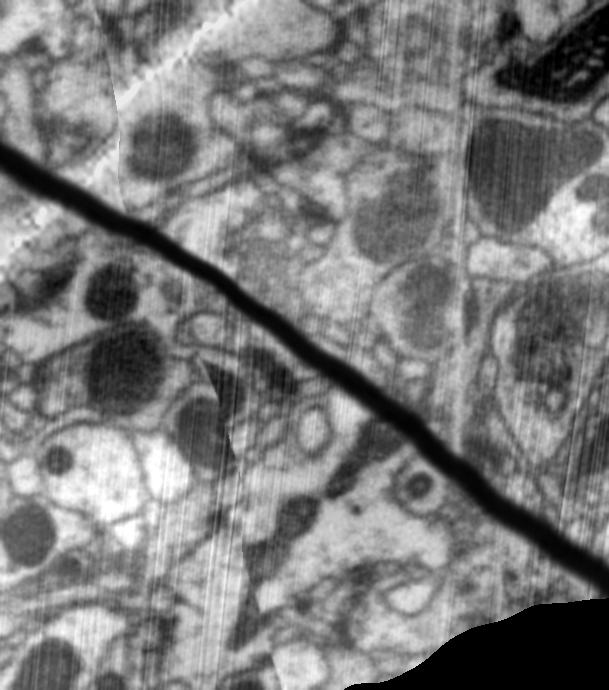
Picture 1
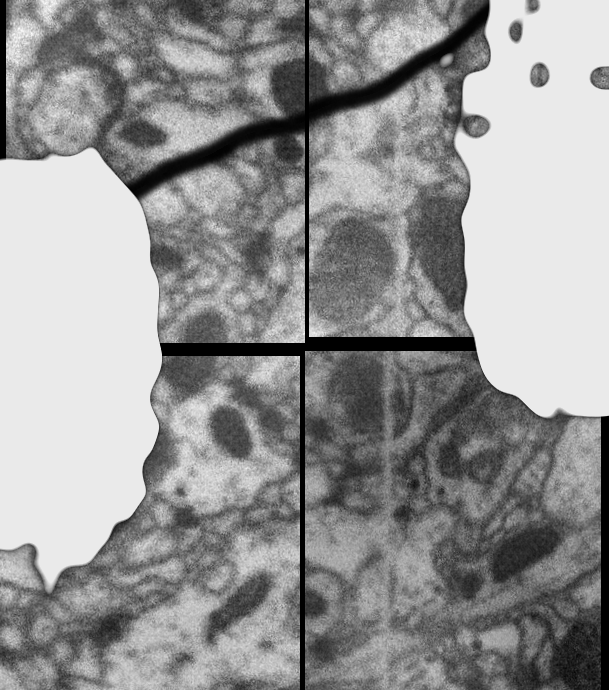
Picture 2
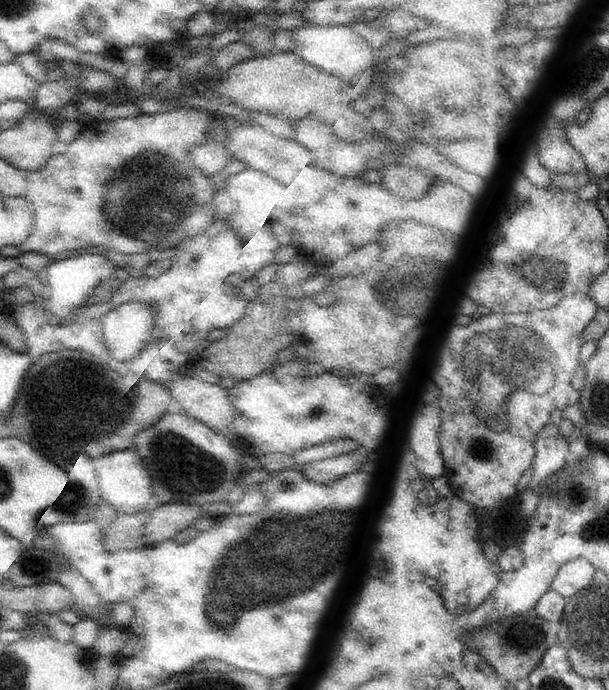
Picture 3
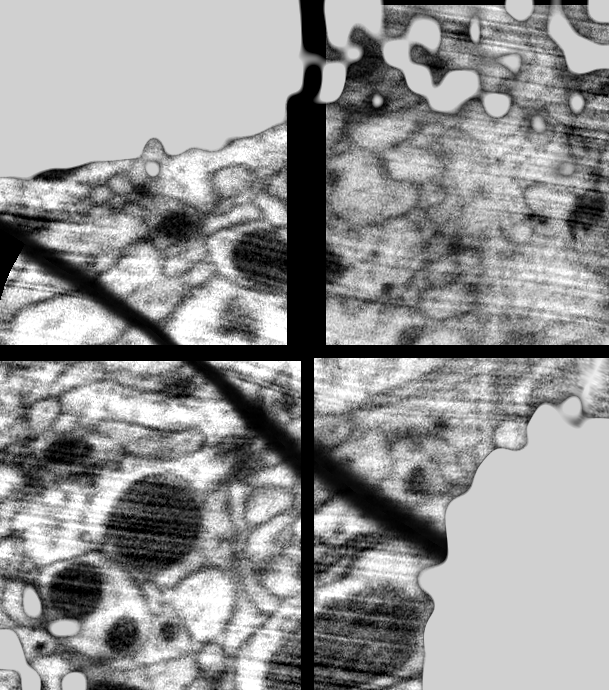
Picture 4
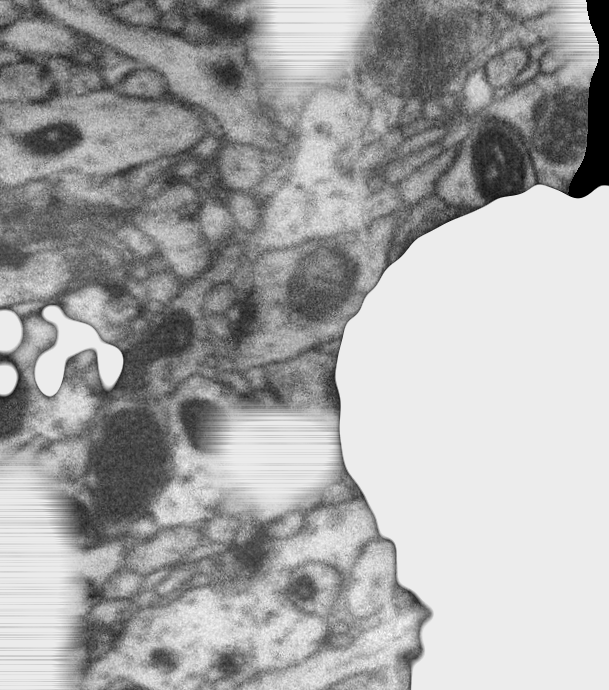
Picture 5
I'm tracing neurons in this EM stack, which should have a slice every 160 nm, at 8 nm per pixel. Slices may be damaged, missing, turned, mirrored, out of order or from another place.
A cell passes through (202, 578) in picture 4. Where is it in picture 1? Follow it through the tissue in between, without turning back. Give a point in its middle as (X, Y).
(167, 476)

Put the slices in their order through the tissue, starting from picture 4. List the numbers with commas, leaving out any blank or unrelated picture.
4, 3, 1, 2, 5

